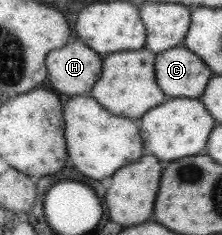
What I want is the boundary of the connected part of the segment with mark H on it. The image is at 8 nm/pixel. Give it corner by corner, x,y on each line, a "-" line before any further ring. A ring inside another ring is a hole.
71,42
47,54
47,78
52,90
61,94
85,94
90,92
101,74
102,56
87,48
83,42

